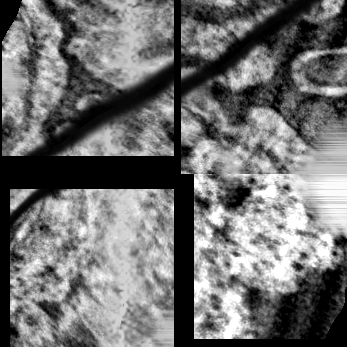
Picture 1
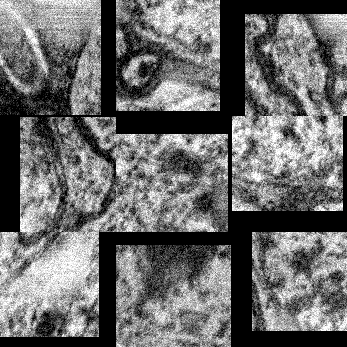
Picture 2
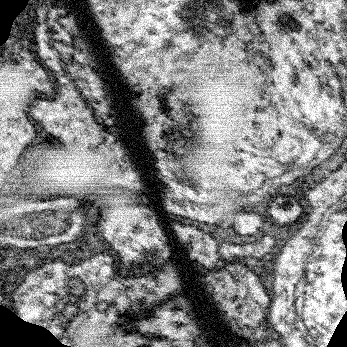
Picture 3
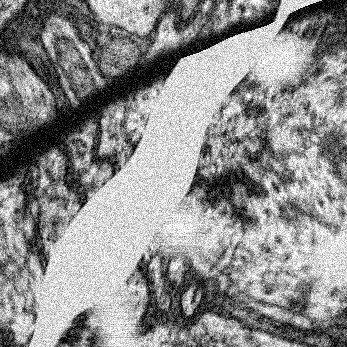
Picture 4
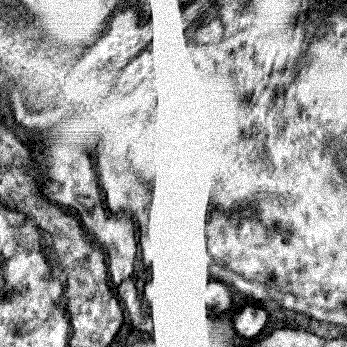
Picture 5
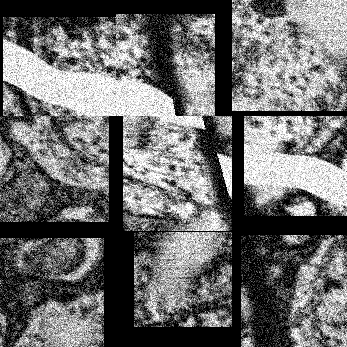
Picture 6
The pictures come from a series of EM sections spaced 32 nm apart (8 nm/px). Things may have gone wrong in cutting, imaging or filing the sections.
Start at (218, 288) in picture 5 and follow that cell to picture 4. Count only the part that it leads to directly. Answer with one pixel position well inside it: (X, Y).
(177, 270)

